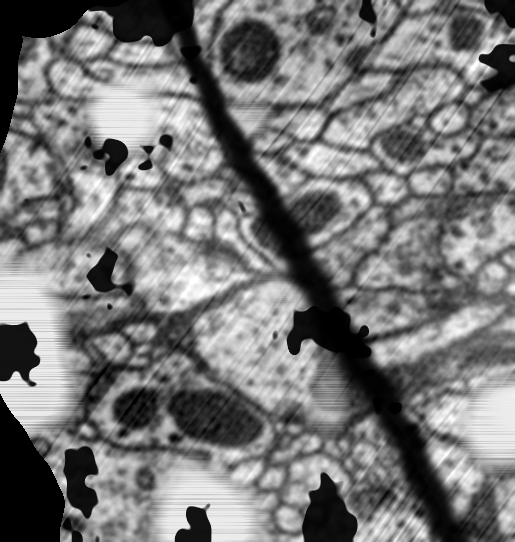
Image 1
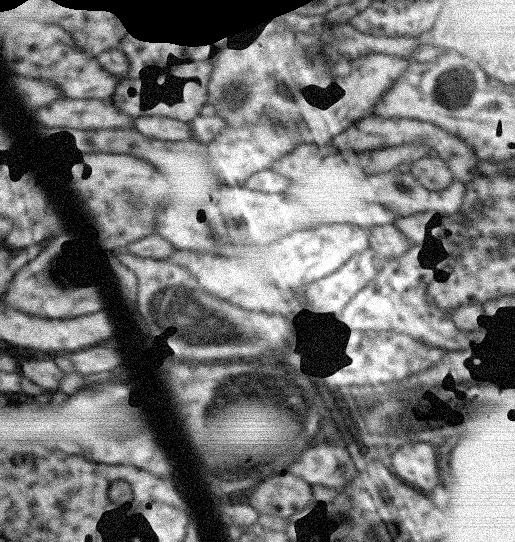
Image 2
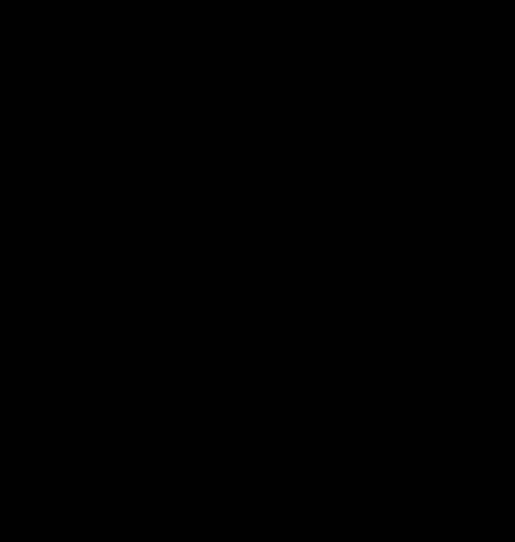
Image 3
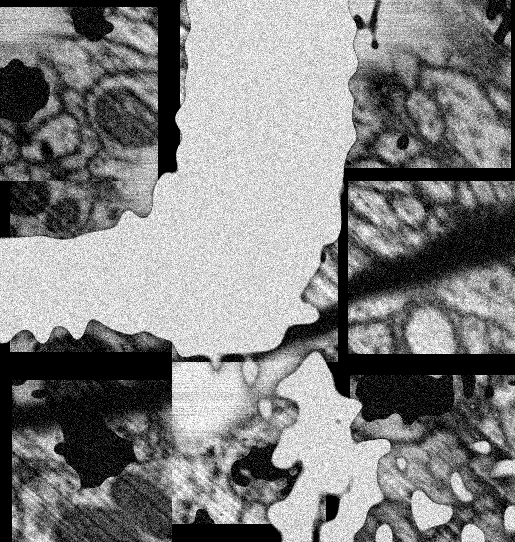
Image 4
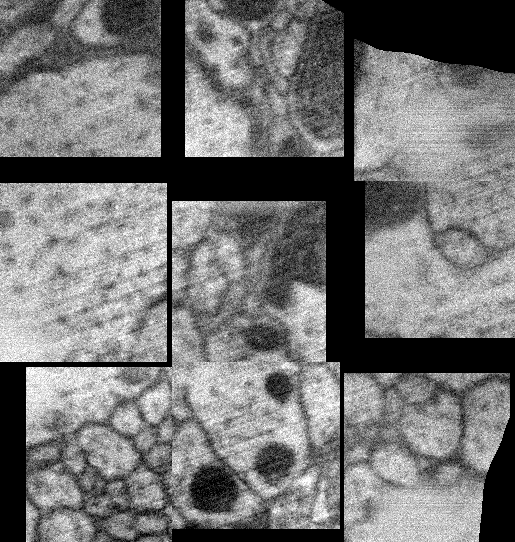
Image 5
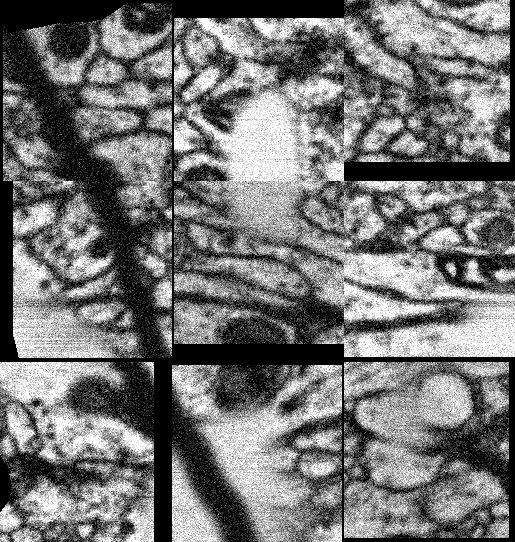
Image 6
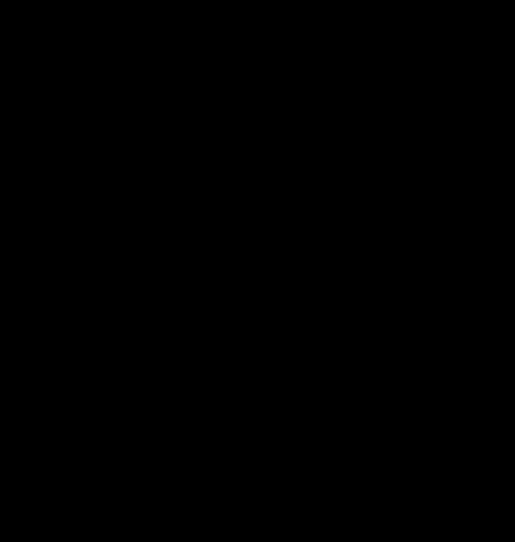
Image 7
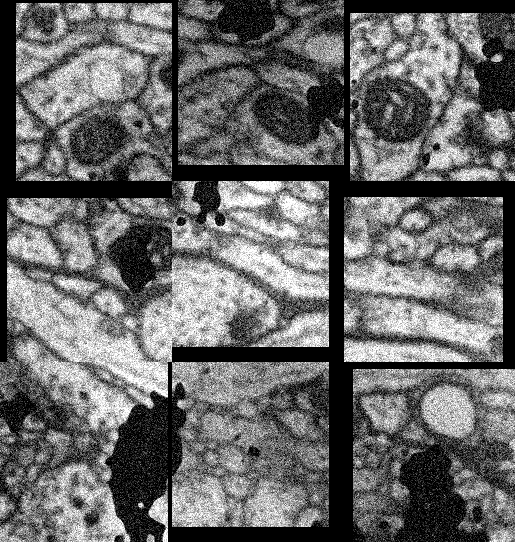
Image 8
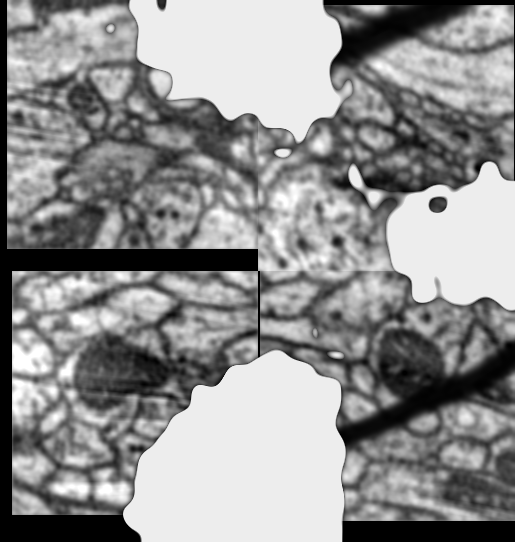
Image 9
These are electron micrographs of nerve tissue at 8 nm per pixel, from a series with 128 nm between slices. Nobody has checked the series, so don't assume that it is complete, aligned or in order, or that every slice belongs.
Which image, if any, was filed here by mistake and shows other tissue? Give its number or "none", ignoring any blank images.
5

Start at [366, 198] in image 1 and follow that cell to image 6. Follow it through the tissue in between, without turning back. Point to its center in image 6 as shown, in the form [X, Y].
[426, 191]

